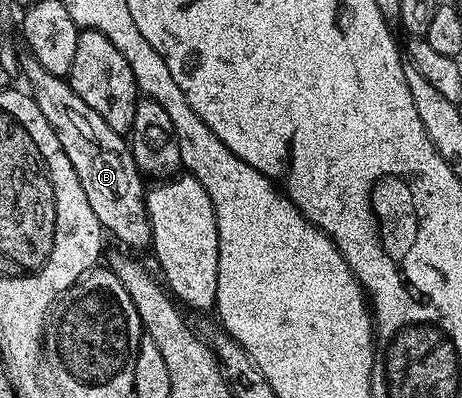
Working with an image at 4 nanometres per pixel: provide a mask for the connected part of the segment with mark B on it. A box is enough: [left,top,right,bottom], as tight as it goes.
[21,53,153,248]

